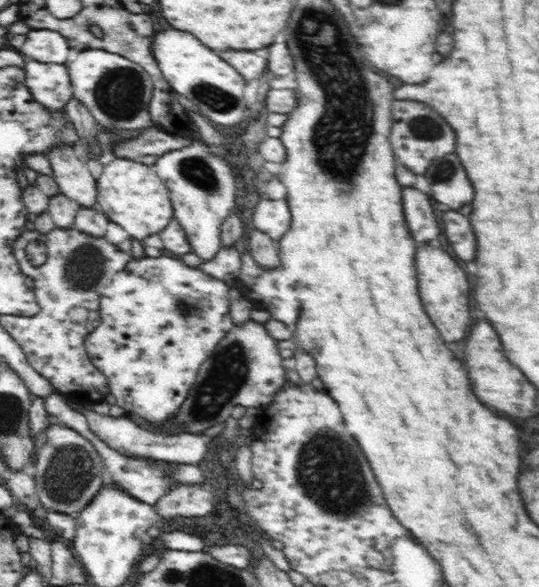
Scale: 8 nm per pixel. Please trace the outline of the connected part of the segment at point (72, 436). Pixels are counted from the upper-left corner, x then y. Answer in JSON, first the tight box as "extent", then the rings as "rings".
{"extent":[32,422,104,514],"rings":[[[52,422],[45,430],[45,442],[39,446],[32,466],[36,495],[47,510],[75,514],[93,500],[104,485],[104,460],[93,444],[73,429]]]}

